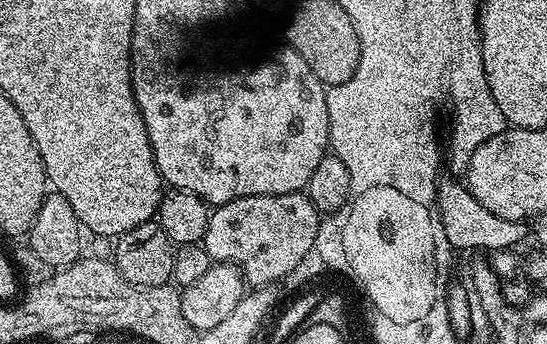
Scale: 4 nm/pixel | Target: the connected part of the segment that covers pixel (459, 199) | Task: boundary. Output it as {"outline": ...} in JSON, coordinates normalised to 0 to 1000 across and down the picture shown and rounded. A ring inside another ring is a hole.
{"outline":[[[806,515],[799,547],[799,610],[824,724],[843,727],[914,727],[940,721],[940,712],[967,695],[969,663],[962,645],[929,642],[885,605],[843,526]]]}

